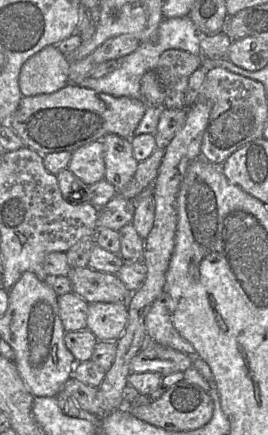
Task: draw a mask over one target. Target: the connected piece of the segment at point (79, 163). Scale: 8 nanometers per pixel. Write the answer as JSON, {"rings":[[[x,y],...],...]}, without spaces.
{"rings":[[[102,141],[84,145],[72,152],[68,170],[91,186],[105,179],[105,149]]]}

